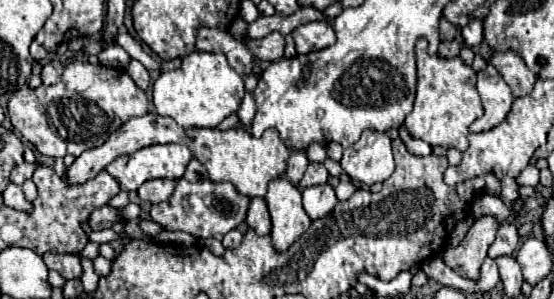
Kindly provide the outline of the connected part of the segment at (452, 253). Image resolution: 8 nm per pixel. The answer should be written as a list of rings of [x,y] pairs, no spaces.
[[[482,217],[474,221],[468,235],[460,241],[458,247],[446,247],[442,261],[454,269],[458,275],[476,281],[480,265],[486,259],[486,251],[492,245],[498,231],[498,221],[494,217]]]

